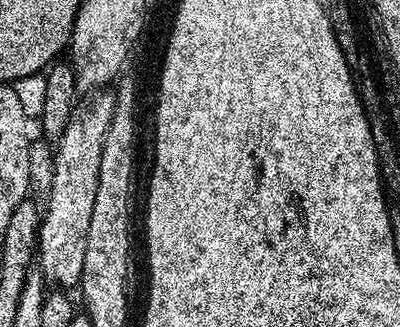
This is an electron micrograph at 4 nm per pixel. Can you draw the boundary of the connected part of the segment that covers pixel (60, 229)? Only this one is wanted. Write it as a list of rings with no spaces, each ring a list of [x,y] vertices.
[[[100,90],[90,97],[91,100],[87,105],[80,107],[71,117],[71,121],[68,123],[68,128],[63,132],[63,136],[57,141],[57,147],[54,149],[55,154],[55,169],[53,170],[53,182],[47,195],[47,208],[45,204],[45,211],[41,216],[41,225],[39,228],[39,247],[37,249],[37,268],[42,272],[44,281],[48,285],[54,286],[59,290],[71,290],[78,285],[81,274],[83,273],[83,267],[85,266],[85,246],[87,245],[87,239],[89,238],[89,222],[93,218],[93,201],[97,199],[97,178],[101,174],[101,146],[105,146],[105,134],[109,130],[109,122],[113,122],[113,114],[115,113],[115,93],[111,90]]]

